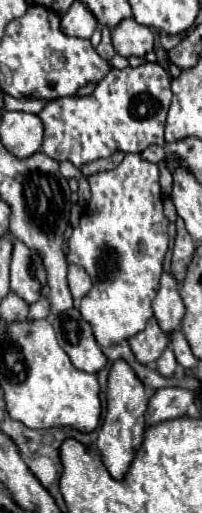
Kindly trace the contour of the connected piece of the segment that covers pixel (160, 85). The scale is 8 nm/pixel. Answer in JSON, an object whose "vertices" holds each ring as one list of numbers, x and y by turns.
{"vertices":[[146,63,140,67,112,69,88,97,62,97,50,101,40,119,44,123,44,143,42,151,56,161,72,161,76,167,102,157,110,157,118,151,122,153,142,153,148,145,164,145,164,125,170,109,172,91,170,75,158,63]]}

